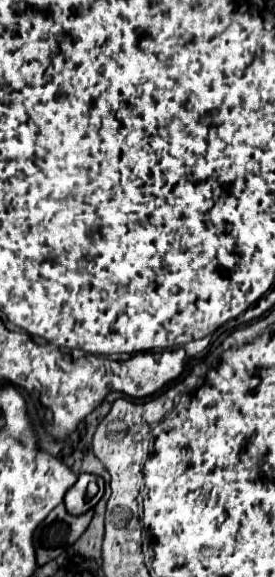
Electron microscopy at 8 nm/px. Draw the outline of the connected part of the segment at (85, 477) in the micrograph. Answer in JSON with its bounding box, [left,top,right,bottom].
[65,473,103,515]

